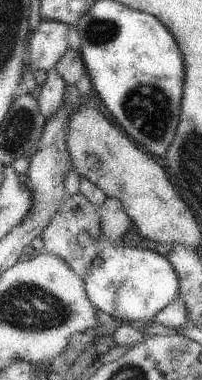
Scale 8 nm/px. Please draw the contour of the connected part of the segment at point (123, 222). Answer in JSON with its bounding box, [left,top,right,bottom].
[99,197,131,244]

